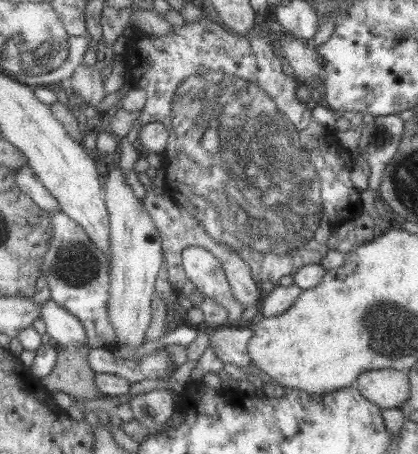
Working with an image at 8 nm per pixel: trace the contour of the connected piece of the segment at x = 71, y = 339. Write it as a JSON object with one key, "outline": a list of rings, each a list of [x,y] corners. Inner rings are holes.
{"outline":[[[50,298],[41,304],[41,319],[51,342],[59,347],[78,347],[87,342],[83,325]]]}

